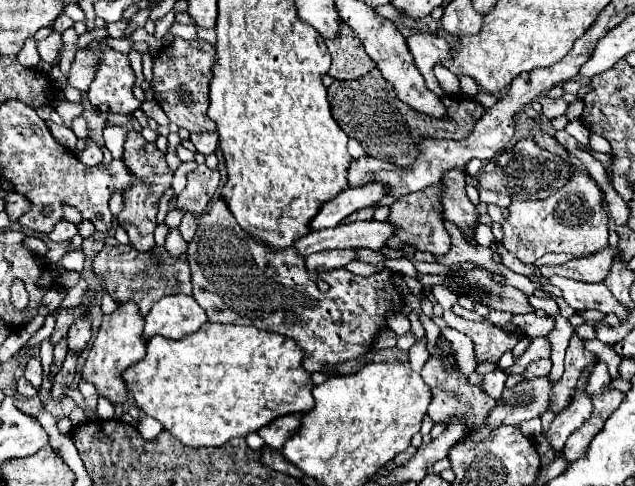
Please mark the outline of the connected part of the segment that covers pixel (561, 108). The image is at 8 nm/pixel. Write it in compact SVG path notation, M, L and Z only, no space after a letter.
M540 95L540 105L542 105L542 113L548 117L548 119L554 119L554 117L560 117L566 113L568 109L568 103L560 97L560 99L550 99L548 95Z

